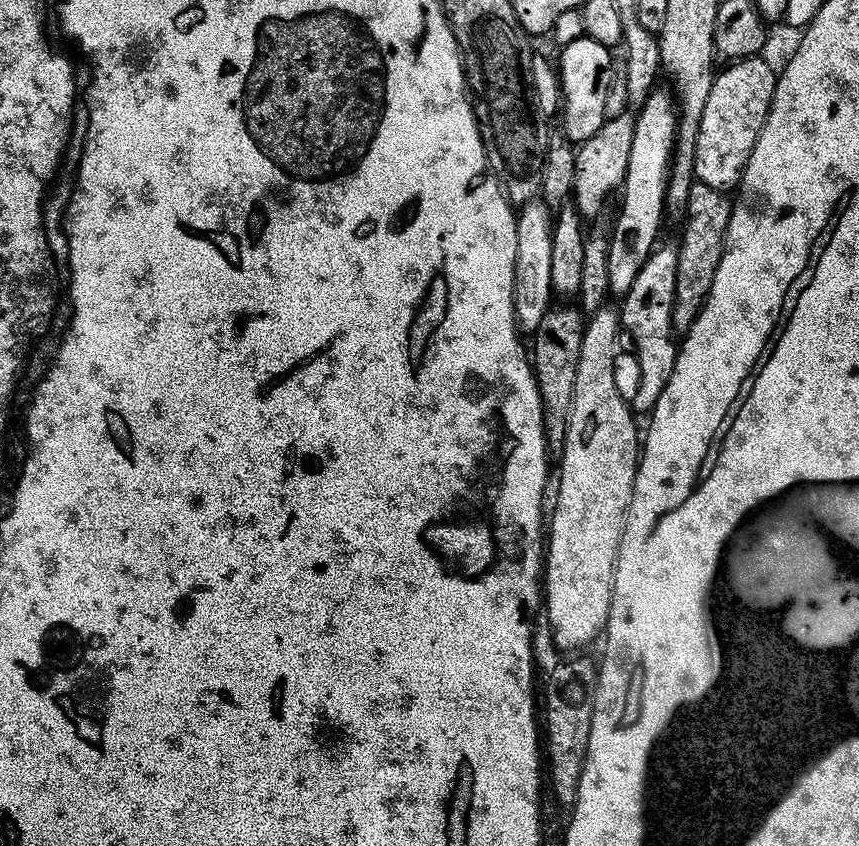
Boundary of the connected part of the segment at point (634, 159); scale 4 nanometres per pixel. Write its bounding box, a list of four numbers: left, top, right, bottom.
[607,90,678,298]

